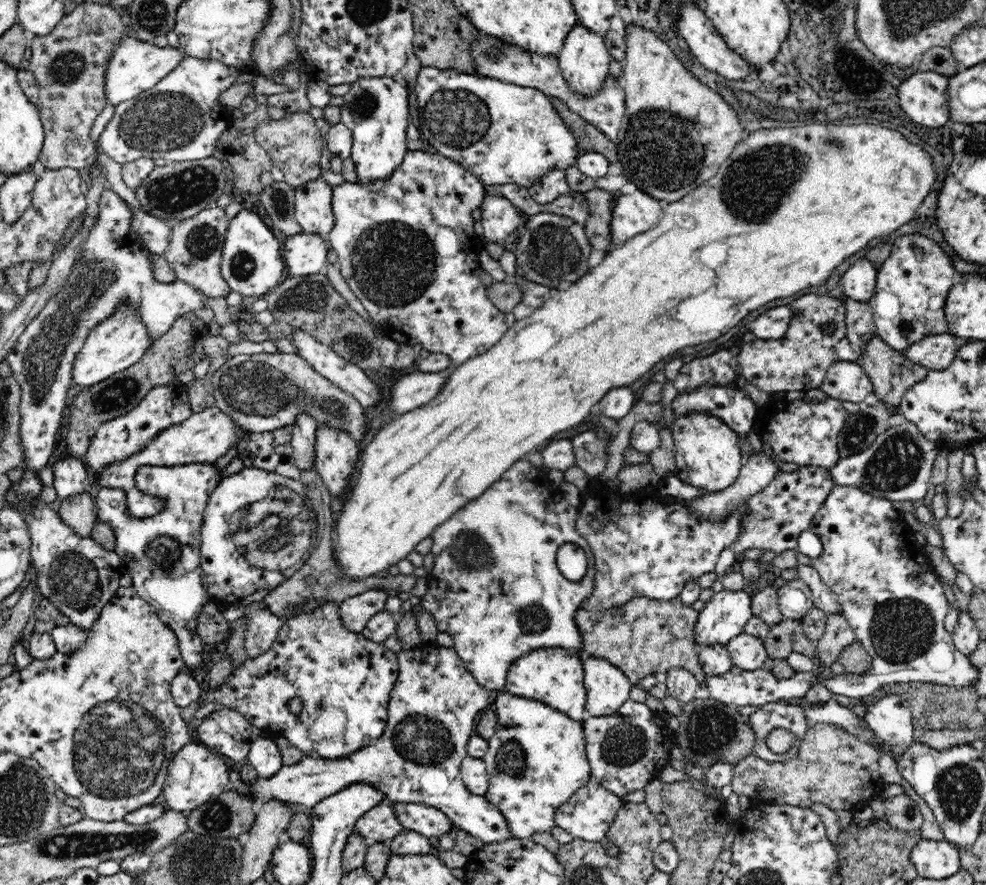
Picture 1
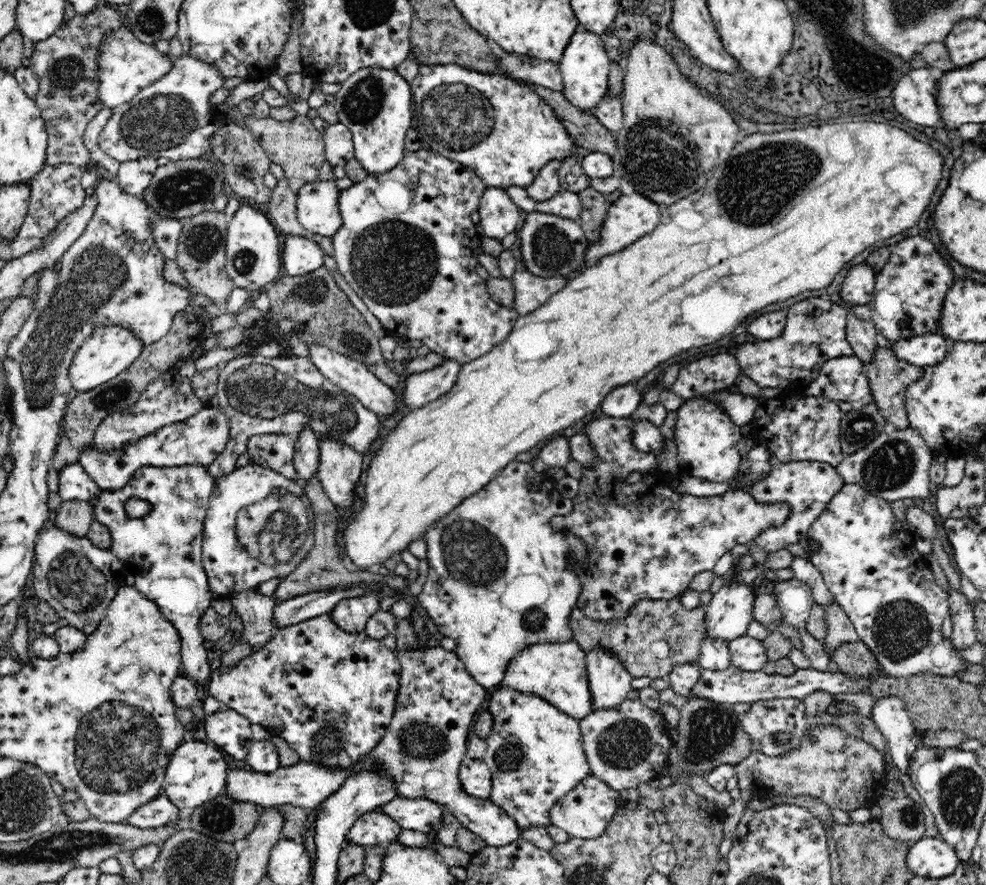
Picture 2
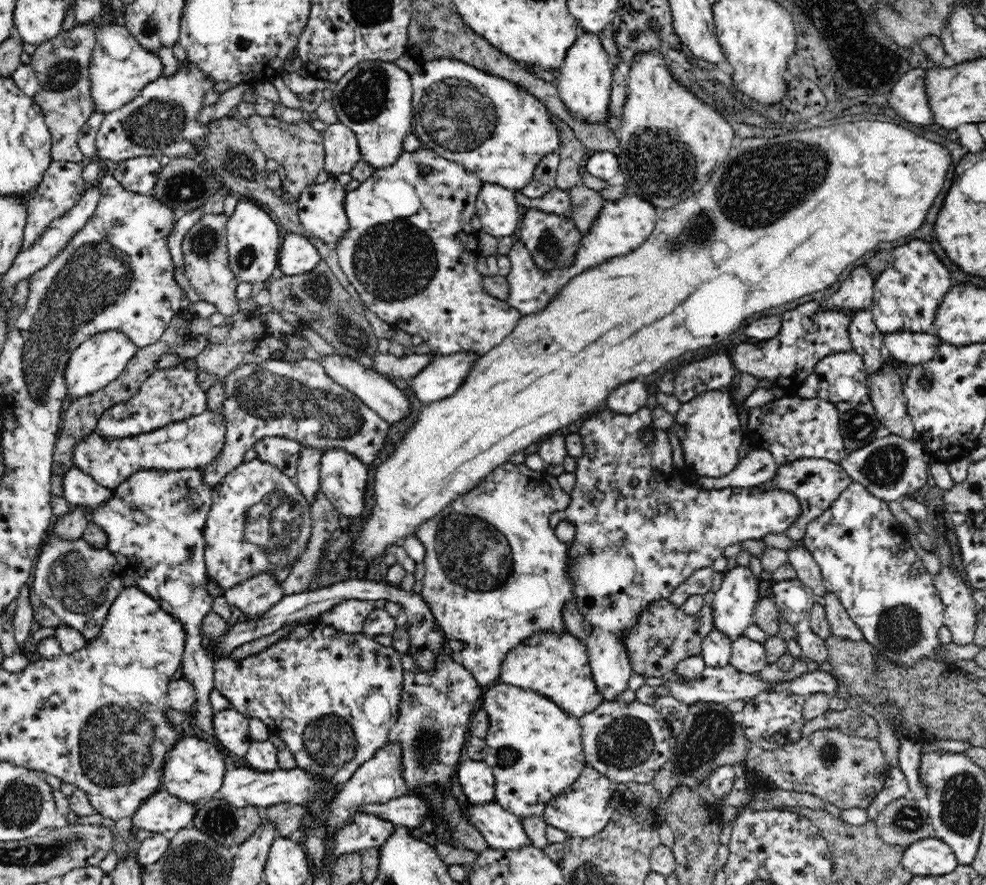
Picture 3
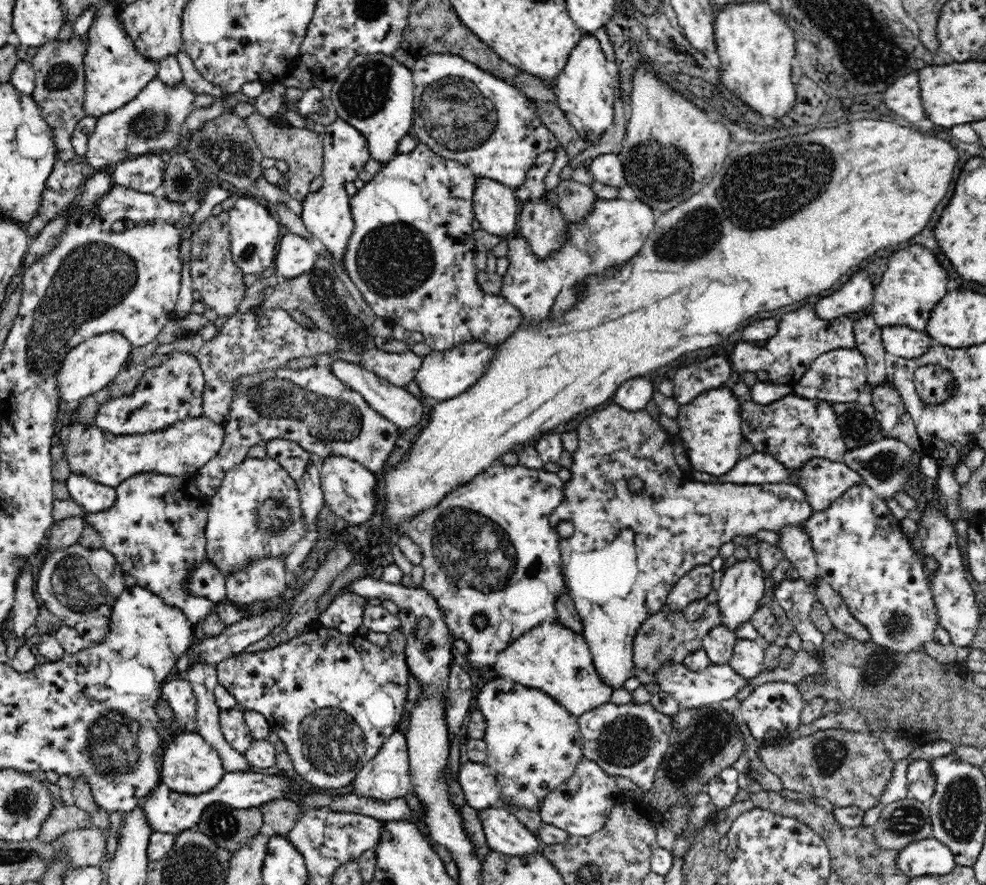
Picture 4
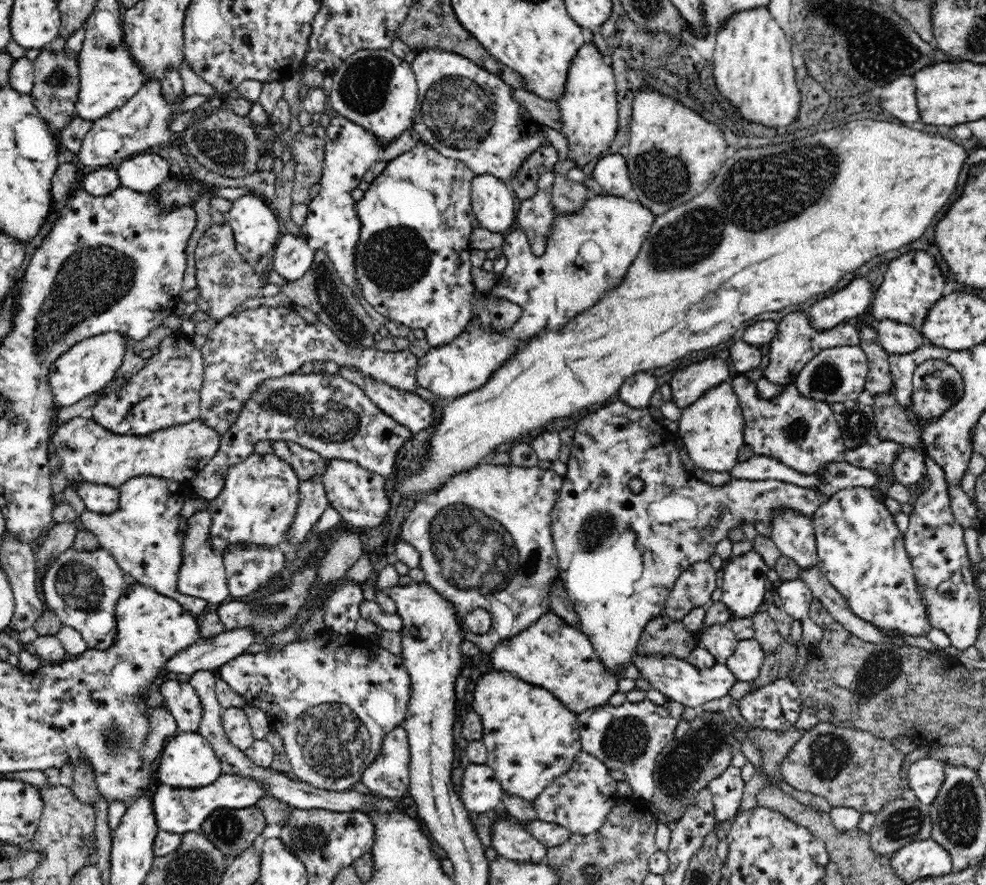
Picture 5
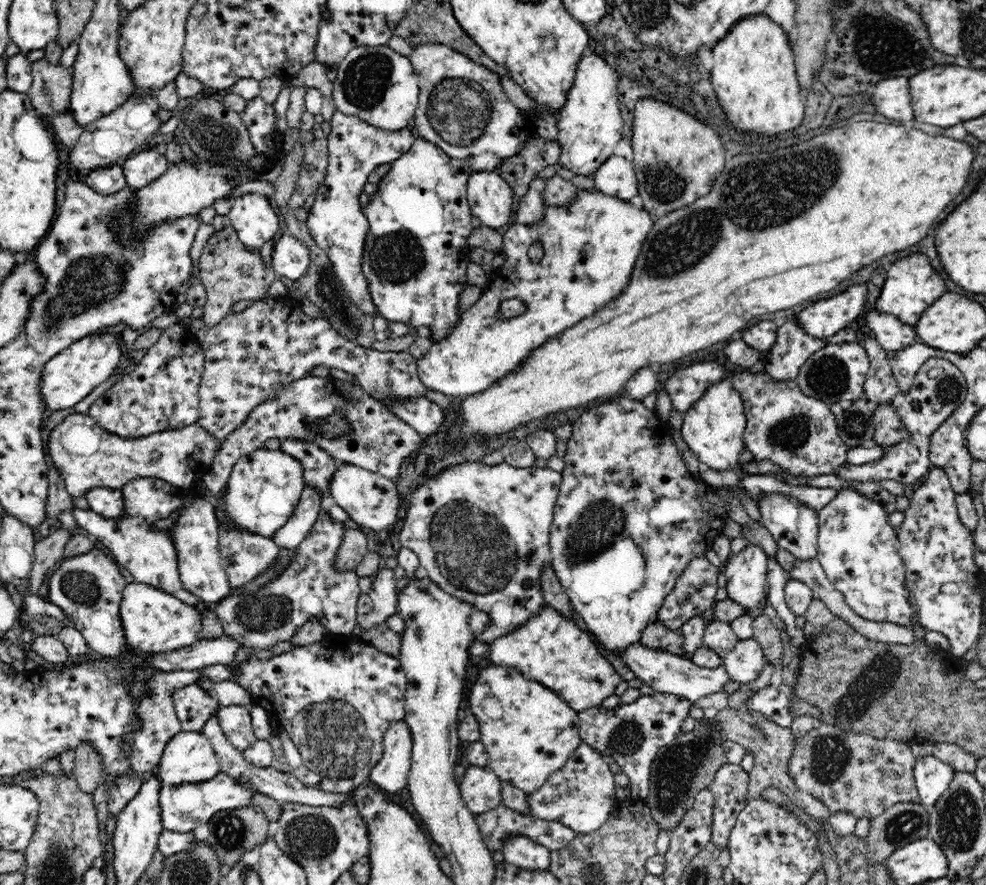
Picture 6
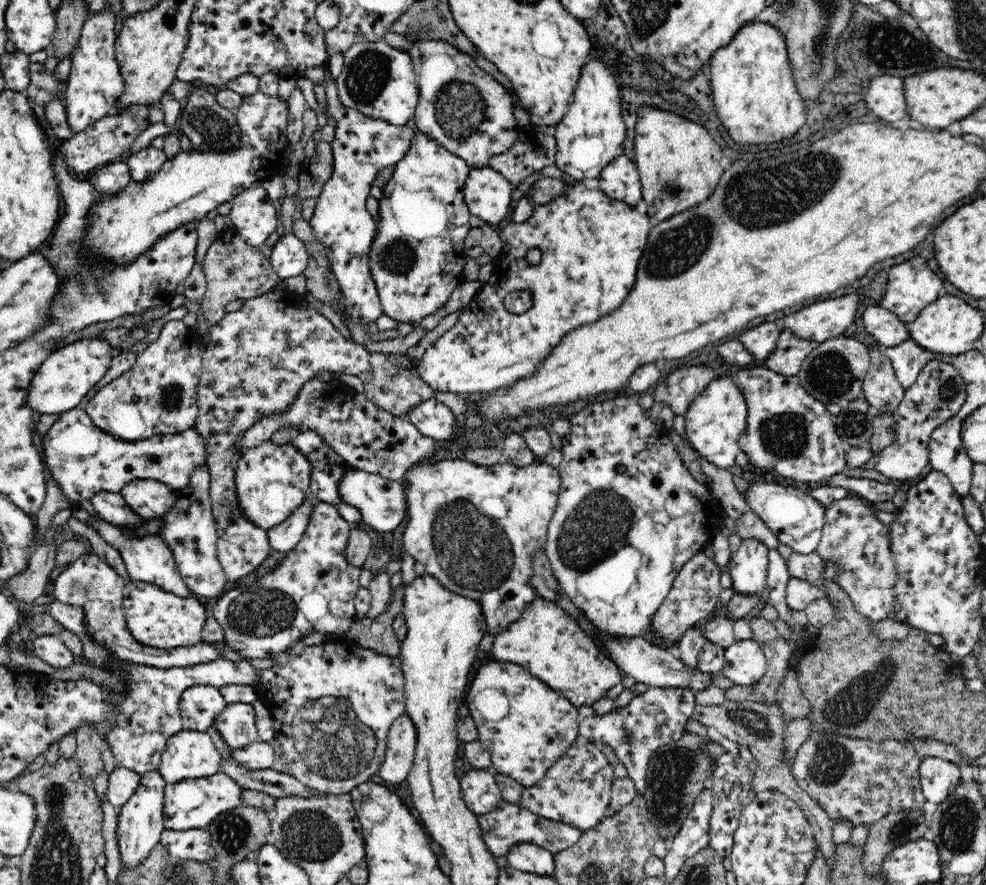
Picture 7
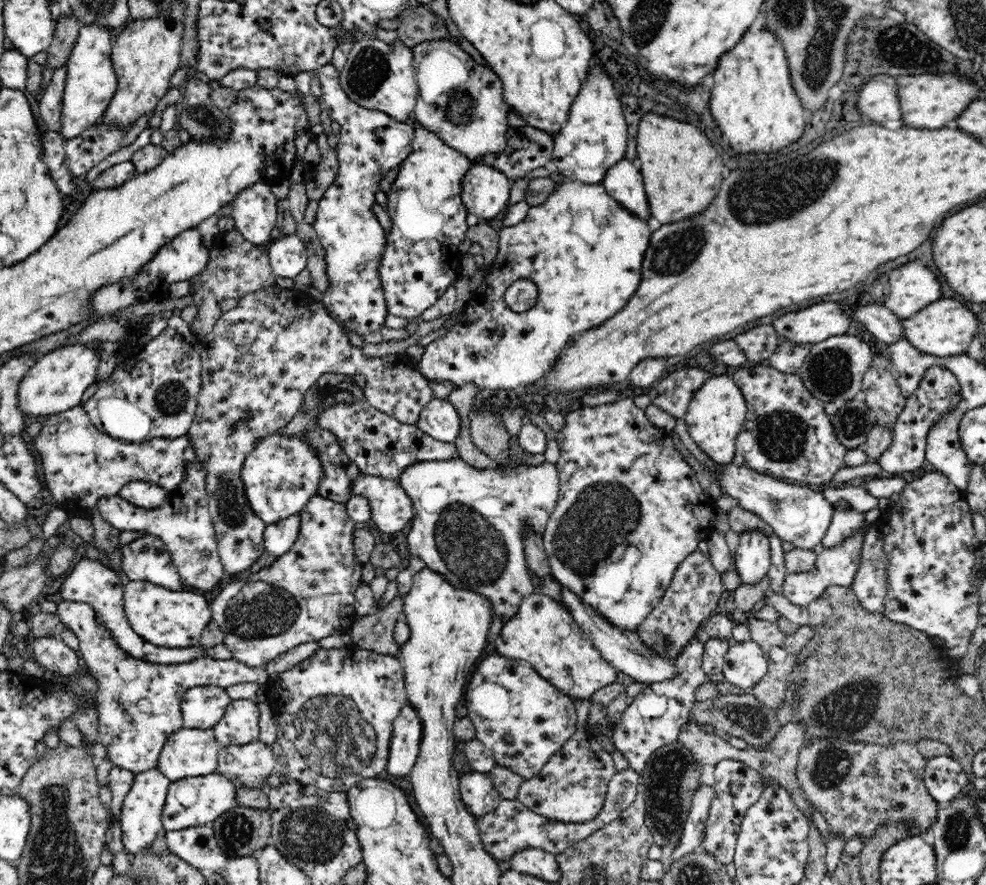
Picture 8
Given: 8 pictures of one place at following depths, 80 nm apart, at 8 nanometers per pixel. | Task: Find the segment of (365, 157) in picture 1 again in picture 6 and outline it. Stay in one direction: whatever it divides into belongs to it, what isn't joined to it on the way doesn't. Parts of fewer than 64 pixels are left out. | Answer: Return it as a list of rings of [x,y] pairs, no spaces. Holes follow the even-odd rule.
[[[363,46],[350,50],[336,68],[337,75],[332,82],[336,110],[356,116],[384,131],[412,127],[419,99],[419,82],[409,58],[389,46]]]

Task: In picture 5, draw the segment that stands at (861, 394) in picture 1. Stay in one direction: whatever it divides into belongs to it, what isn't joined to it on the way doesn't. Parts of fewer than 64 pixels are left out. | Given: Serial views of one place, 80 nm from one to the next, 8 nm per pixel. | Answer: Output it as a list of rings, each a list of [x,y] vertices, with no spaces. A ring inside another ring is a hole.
[[[839,346],[820,352],[806,367],[797,374],[795,385],[802,396],[813,398],[830,405],[835,402],[857,400],[858,394],[865,389],[869,363],[865,353],[856,346]]]

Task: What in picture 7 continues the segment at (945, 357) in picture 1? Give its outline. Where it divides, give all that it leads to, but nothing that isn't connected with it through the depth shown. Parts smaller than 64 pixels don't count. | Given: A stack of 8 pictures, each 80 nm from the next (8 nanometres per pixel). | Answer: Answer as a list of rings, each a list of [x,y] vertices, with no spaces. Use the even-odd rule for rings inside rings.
[[[868,305],[860,319],[863,321],[865,330],[871,337],[875,337],[878,345],[896,348],[895,346],[911,339],[907,323],[879,305]]]

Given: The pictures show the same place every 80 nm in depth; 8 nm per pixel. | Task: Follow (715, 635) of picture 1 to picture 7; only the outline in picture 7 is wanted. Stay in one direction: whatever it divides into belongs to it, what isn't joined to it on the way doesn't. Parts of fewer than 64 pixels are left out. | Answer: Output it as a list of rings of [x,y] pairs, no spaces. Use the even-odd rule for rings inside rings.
[[[742,539],[740,548],[733,553],[726,570],[730,574],[734,593],[765,598],[769,550],[764,543],[754,539]]]

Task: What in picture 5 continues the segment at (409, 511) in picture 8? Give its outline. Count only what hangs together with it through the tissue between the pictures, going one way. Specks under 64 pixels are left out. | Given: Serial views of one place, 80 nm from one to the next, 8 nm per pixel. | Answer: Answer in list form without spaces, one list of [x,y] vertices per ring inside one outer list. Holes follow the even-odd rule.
[[[329,459],[319,479],[327,493],[329,506],[334,507],[341,518],[352,526],[376,528],[384,522],[390,510],[390,500],[386,495],[386,479],[381,474],[366,470],[349,460]]]

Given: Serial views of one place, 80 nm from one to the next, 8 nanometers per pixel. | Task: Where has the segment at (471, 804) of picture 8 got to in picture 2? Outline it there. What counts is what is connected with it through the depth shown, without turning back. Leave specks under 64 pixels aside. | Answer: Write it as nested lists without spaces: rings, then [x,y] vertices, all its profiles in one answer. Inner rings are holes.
[[[466,756],[459,768],[461,787],[470,796],[488,799],[492,790],[492,776],[483,760]]]

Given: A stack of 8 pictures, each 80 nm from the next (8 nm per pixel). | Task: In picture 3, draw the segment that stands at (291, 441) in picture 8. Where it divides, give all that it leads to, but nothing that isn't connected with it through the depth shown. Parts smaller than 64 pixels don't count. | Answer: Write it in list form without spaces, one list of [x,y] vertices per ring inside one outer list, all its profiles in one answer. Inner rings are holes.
[[[253,459],[240,463],[220,484],[213,487],[213,502],[205,526],[205,565],[209,581],[222,587],[224,593],[256,575],[292,567],[307,549],[311,537],[311,505],[293,477],[286,476],[272,464]]]

